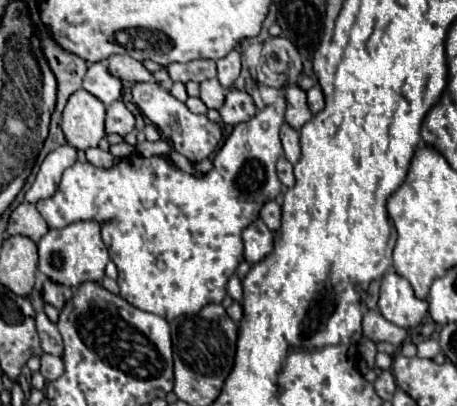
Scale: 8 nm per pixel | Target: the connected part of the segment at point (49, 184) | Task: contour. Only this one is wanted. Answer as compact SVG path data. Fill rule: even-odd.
M60 145L54 151L46 155L46 159L40 165L40 171L32 183L32 187L26 191L26 201L36 203L40 199L52 197L56 193L56 185L60 183L60 177L64 169L72 167L76 161L78 151L72 145Z

